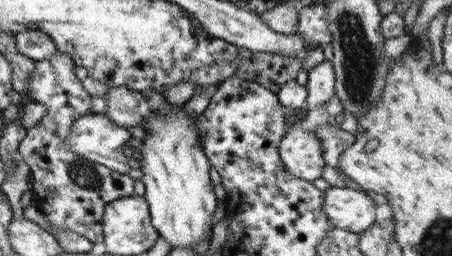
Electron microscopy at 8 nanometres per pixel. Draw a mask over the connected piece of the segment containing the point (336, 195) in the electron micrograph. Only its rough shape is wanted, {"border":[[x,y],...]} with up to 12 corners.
{"border":[[330,187],[322,211],[330,230],[358,236],[376,207],[358,188]]}

